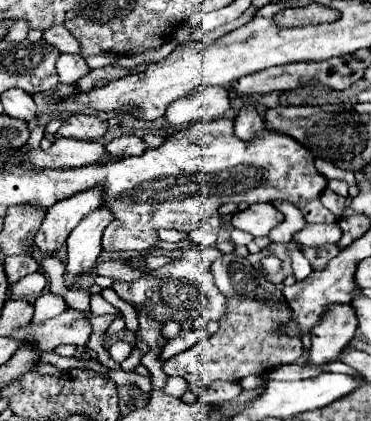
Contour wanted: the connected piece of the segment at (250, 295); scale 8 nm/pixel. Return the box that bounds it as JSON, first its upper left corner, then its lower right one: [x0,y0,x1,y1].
[163,254,303,394]

